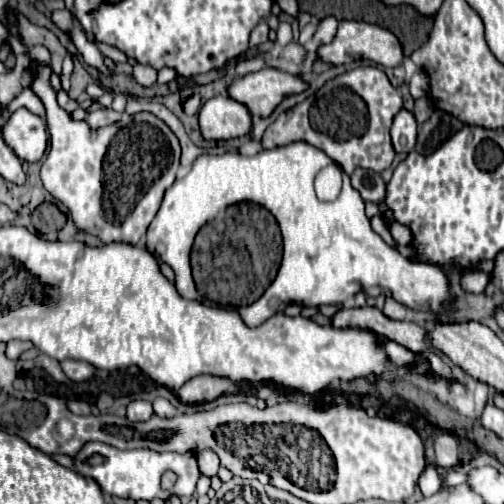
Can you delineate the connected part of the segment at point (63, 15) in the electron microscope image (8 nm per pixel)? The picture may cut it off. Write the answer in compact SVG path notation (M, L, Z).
M54 10L52 12L52 16L50 16L50 20L62 30L62 32L70 32L72 30L72 26L74 26L74 20L72 20L72 14L70 14L70 10Z

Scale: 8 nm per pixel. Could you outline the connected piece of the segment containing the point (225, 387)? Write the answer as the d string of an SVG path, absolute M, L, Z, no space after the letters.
M194 376L178 392L178 400L184 404L202 404L212 402L222 394L236 394L238 384L218 378L218 376Z

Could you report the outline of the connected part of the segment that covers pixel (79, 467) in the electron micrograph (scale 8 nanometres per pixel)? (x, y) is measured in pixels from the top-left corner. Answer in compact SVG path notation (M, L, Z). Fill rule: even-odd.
M86 442L82 450L74 456L74 470L82 476L90 476L98 482L102 492L118 498L132 500L154 500L154 498L170 498L170 496L192 496L196 490L196 480L200 476L196 456L192 452L176 454L176 452L150 452L150 450L118 450L114 446L102 442ZM172 470L178 480L172 490L160 488L160 476Z

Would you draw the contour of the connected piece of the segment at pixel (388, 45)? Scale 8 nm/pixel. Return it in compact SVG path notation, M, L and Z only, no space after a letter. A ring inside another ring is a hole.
M342 20L338 24L338 32L330 44L322 44L316 50L318 60L330 62L330 64L350 64L354 60L372 60L382 66L398 66L402 62L402 48L396 36L380 26L368 24L368 22L356 22L356 20Z

